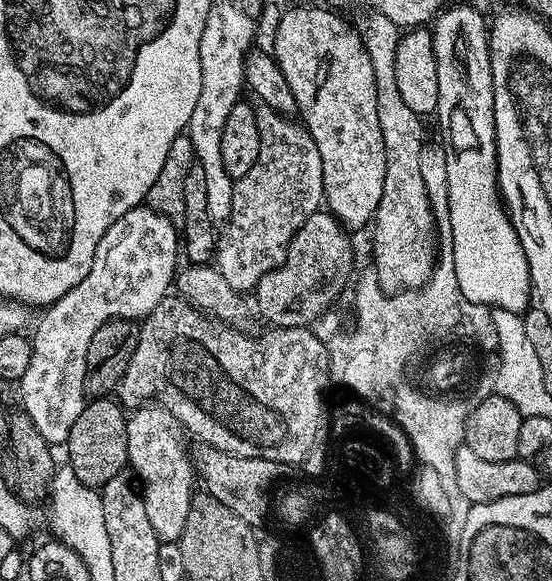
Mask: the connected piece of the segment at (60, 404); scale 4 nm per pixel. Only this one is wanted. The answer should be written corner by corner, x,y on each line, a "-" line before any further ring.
146,207
130,209
101,235
89,275
73,291
46,306
47,314
30,338
32,358
17,388
23,400
22,412
33,419
48,445
62,446
73,423
77,423
77,415
81,415
84,402
79,397
84,396
87,352
93,335
107,321
138,322
148,317
172,292
179,257
181,261
181,233
176,222

